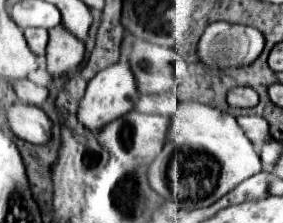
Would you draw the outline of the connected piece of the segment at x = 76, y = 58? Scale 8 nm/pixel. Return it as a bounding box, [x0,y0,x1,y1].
[48,25,84,79]

